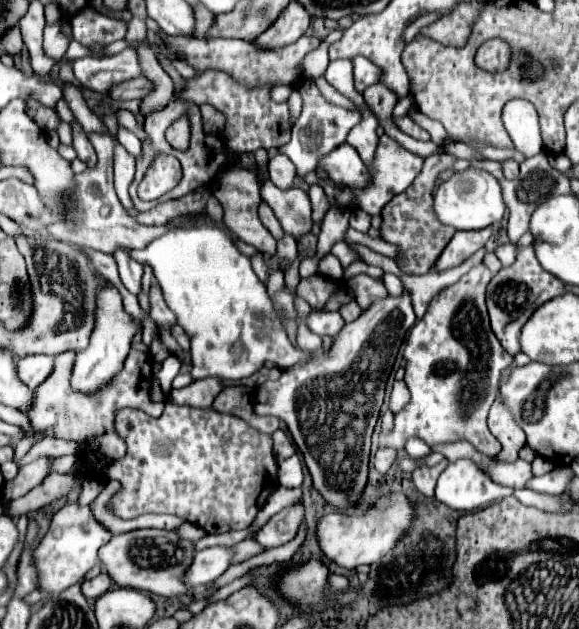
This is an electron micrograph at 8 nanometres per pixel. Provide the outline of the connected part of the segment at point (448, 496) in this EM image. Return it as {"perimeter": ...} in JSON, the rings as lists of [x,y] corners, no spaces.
{"perimeter":[[[470,459],[448,463],[436,483],[436,499],[450,509],[474,511],[502,499],[502,485],[484,475]]]}

